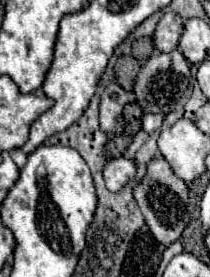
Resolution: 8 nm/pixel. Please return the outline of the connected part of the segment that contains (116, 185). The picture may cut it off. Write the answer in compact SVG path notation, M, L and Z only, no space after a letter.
M117 157L113 161L109 161L105 165L105 171L103 171L103 177L105 177L105 183L107 183L107 189L117 193L125 187L125 183L129 183L131 179L135 179L135 161L133 159L127 159L127 157Z

